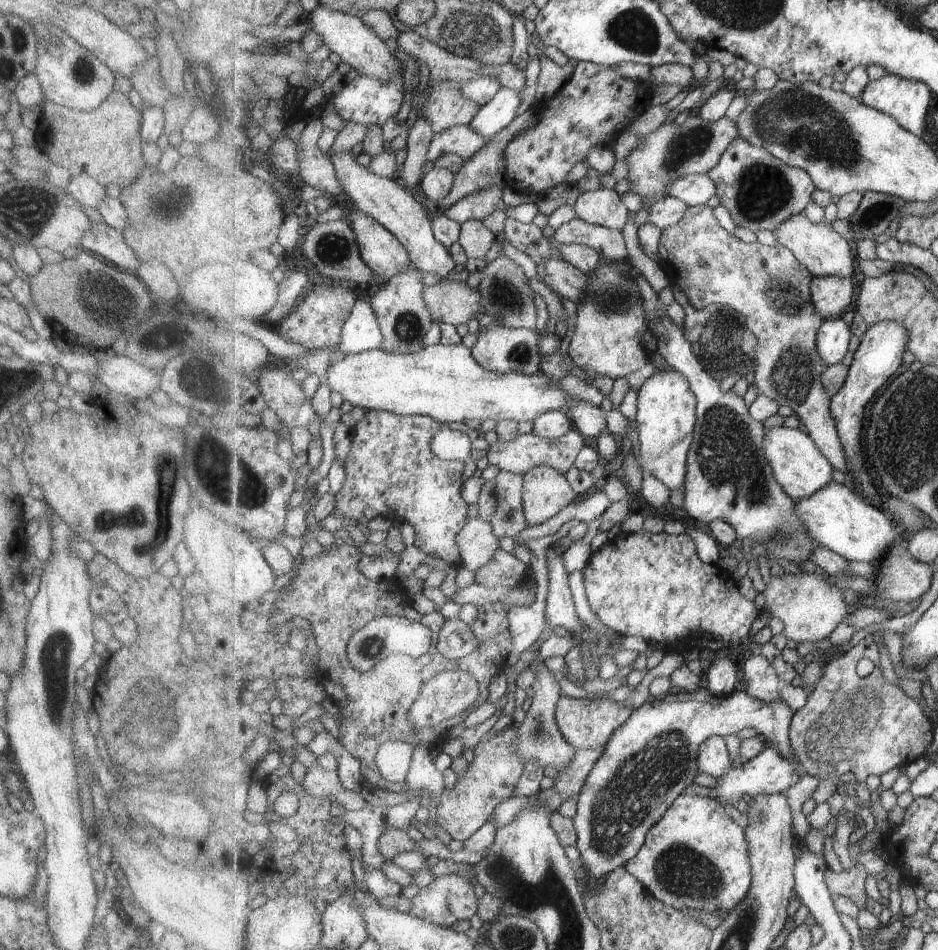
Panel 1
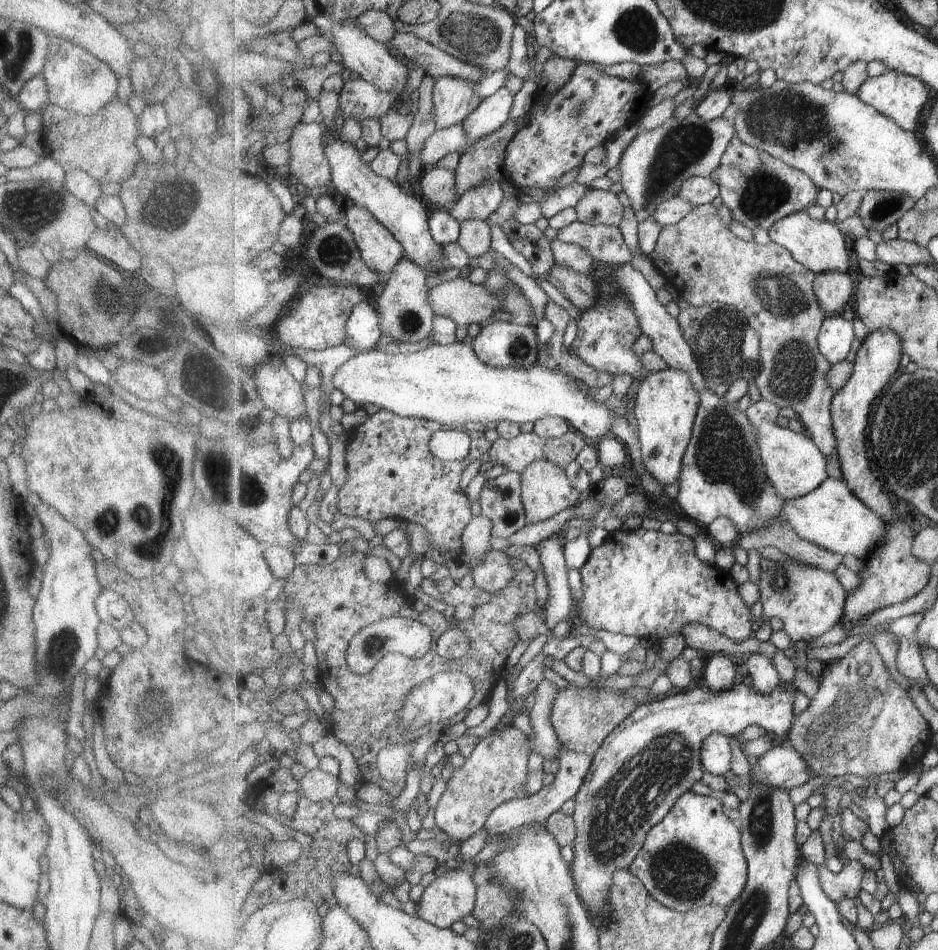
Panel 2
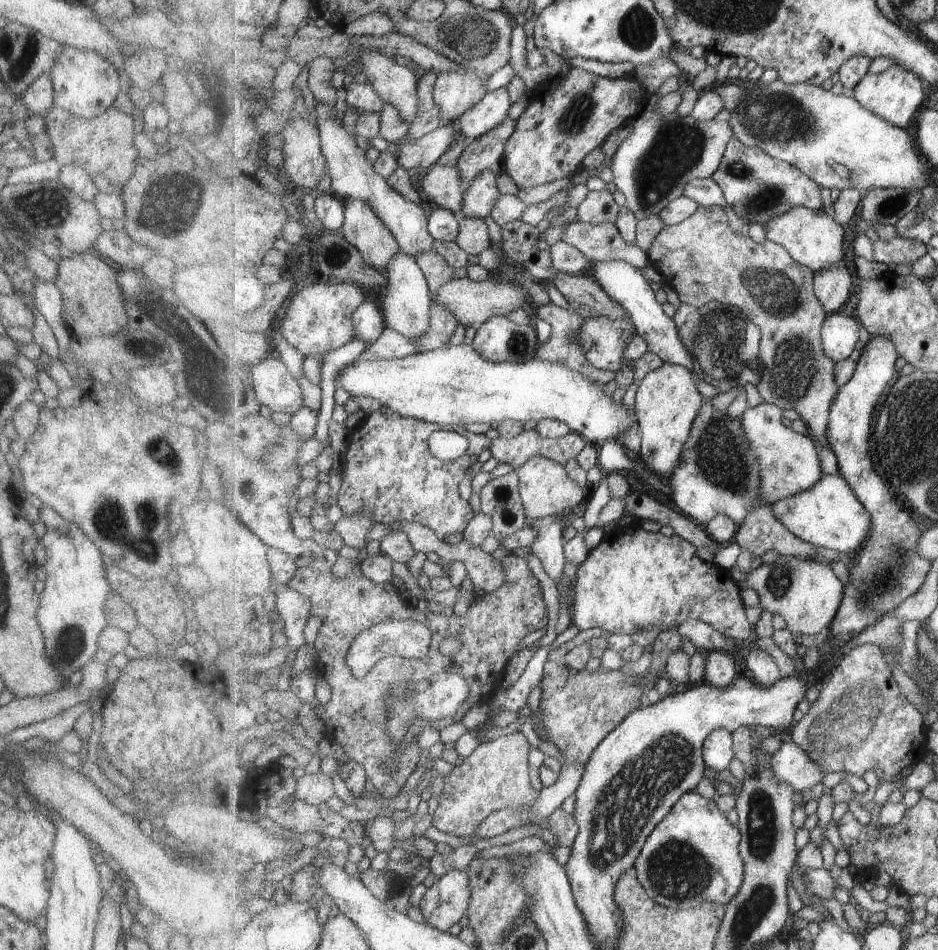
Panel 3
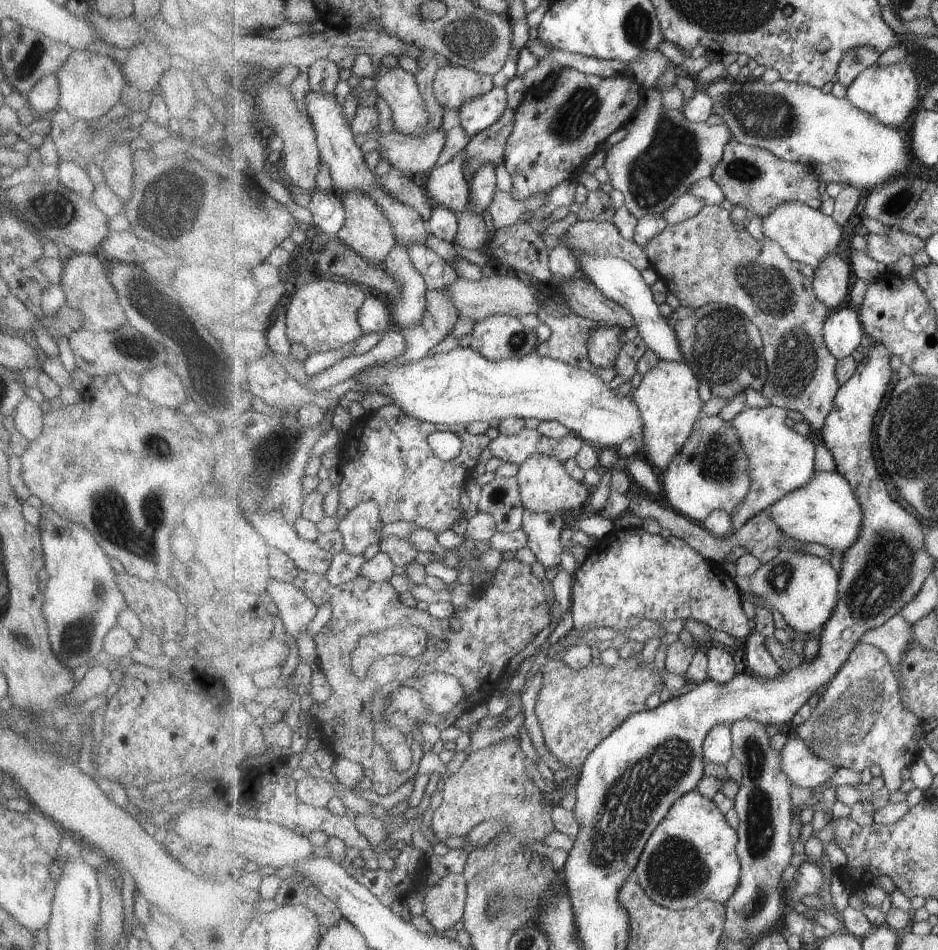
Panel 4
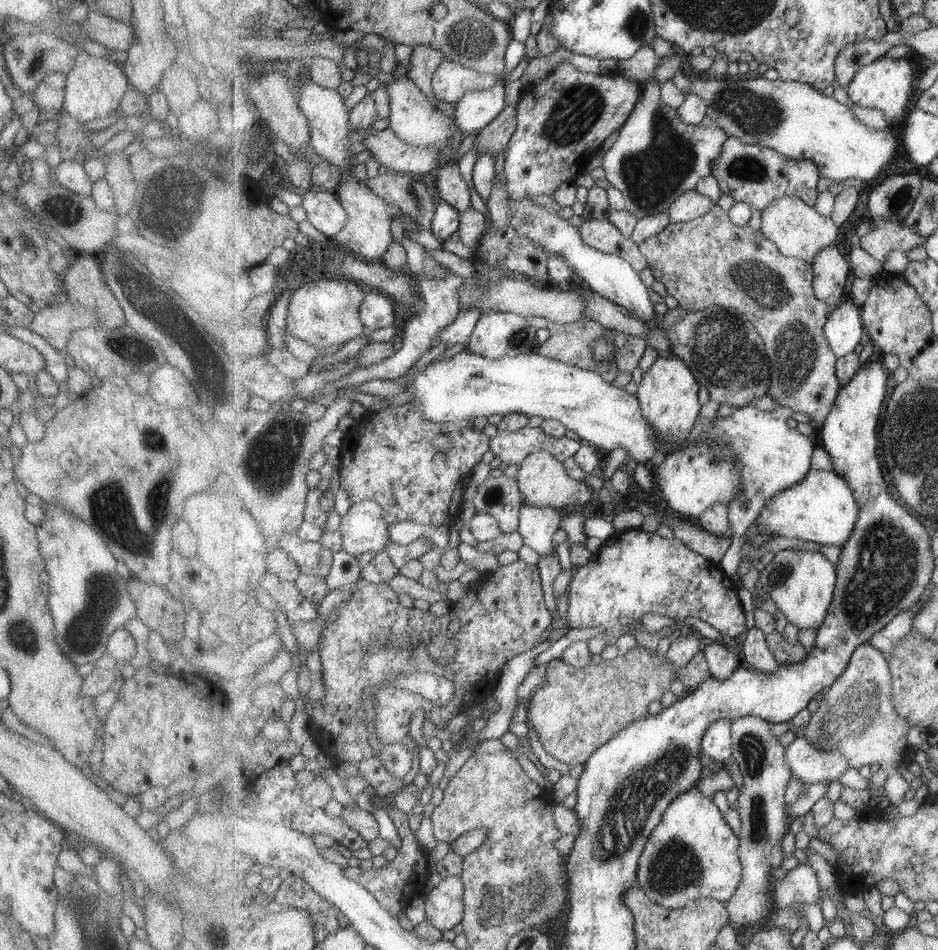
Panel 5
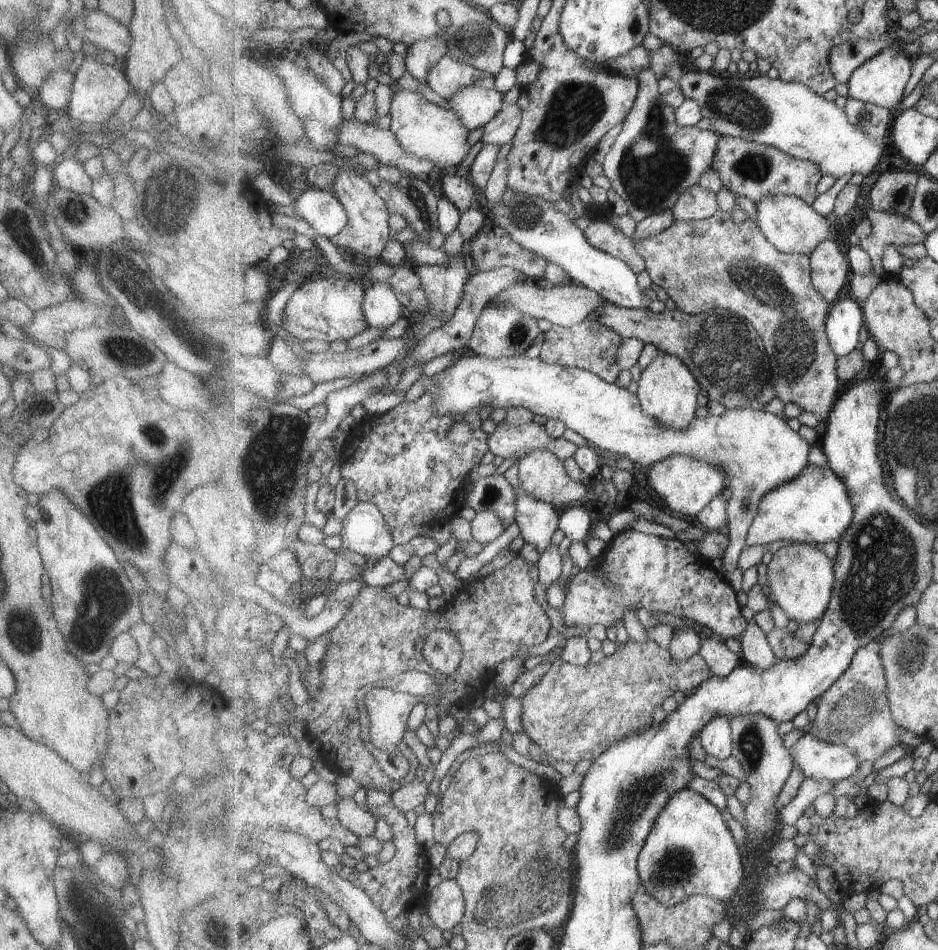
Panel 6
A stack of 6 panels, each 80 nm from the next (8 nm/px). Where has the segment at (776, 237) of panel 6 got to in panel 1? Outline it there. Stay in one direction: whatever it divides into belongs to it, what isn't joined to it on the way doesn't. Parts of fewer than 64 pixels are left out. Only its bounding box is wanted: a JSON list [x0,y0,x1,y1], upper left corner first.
[774,213,855,278]

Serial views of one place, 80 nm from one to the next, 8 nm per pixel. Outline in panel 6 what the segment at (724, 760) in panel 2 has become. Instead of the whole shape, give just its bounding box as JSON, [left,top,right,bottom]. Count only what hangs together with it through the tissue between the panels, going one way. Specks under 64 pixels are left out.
[700,717,734,759]

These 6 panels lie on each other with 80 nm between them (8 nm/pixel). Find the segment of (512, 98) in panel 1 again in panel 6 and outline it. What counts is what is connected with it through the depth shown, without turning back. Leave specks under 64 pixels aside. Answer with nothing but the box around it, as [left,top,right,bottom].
[448,86,505,130]

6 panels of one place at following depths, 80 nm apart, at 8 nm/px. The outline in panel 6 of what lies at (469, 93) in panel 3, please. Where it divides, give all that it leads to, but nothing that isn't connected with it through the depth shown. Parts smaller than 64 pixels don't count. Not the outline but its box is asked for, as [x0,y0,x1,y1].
[427,55,496,100]

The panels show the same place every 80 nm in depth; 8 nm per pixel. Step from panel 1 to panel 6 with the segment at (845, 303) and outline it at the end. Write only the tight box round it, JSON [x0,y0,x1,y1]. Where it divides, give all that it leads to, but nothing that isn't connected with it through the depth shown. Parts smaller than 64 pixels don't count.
[811,239,849,305]

